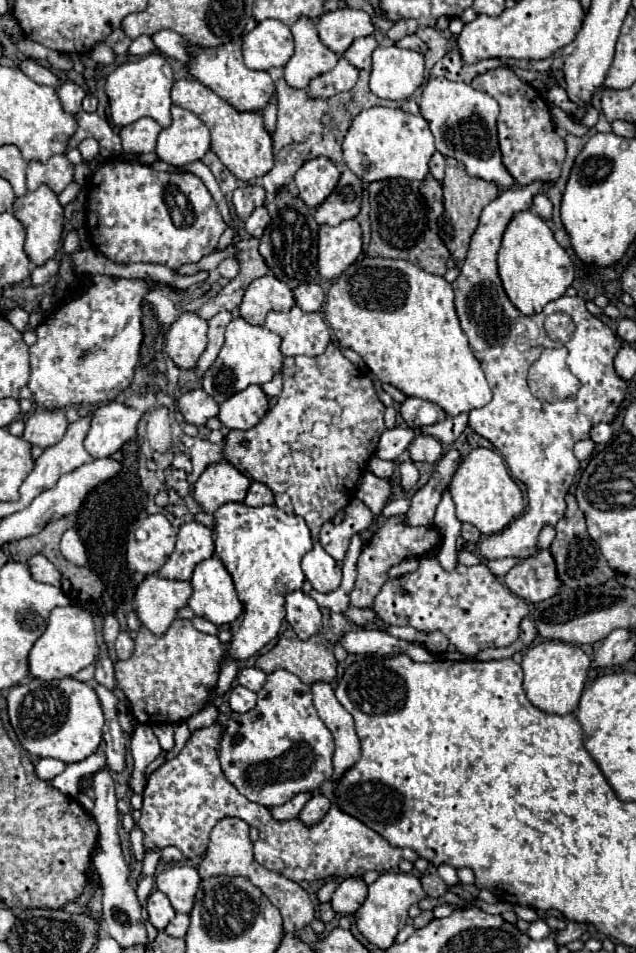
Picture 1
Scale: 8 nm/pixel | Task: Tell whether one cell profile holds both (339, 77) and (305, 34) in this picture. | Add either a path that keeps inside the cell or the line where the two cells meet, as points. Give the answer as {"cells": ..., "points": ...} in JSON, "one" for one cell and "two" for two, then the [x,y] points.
{"cells":"two","points":[[307,90],[312,80],[336,67],[339,57]]}

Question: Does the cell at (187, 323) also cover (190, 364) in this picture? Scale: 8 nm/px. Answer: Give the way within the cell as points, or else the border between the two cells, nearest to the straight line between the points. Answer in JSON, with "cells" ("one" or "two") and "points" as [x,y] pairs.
{"cells":"one","points":[[186,344]]}

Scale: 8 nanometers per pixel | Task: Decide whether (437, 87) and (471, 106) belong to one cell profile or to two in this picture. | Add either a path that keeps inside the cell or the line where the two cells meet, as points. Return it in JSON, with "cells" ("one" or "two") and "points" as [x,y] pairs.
{"cells":"one","points":[[451,96]]}

